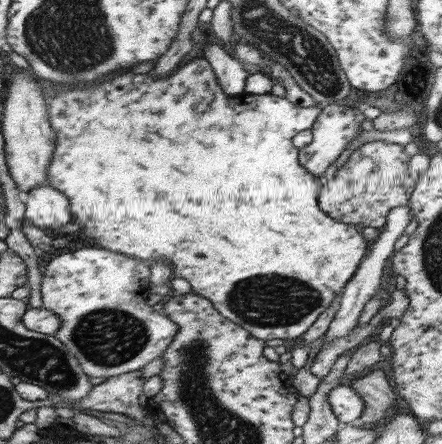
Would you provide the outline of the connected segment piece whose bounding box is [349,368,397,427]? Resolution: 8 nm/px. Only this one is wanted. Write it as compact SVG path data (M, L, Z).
M379 368L362 378L349 382L351 390L357 391L363 401L362 424L366 427L379 425L396 411L395 394L389 387L385 372Z

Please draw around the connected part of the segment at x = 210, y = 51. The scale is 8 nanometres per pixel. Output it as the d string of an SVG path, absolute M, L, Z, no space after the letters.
M207 42L198 55L203 56L212 64L225 93L240 96L246 92L246 84L252 74L245 70L244 62L233 58L223 45Z

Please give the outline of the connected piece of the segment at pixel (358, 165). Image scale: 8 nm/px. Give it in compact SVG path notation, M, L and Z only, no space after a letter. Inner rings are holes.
M387 140L363 143L349 154L333 178L323 185L319 206L331 218L350 223L360 230L363 227L381 228L393 207L408 204L409 194L416 186L417 176L407 171L406 162L410 157L403 151L403 146L387 143Z

